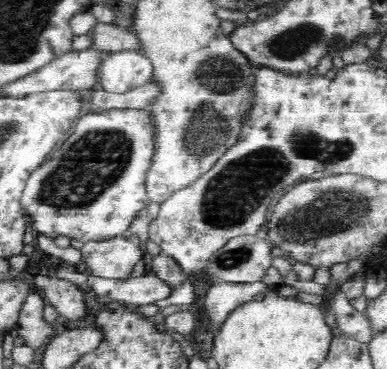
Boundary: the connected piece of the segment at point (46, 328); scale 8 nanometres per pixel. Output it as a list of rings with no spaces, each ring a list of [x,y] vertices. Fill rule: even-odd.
[[[22,304],[17,321],[17,332],[18,335],[24,338],[26,345],[37,351],[42,347],[43,343],[49,340],[49,336],[61,331],[64,326],[63,321],[60,321],[57,326],[47,325],[42,315],[34,314],[31,316],[29,311],[30,305],[24,309],[24,304]]]

